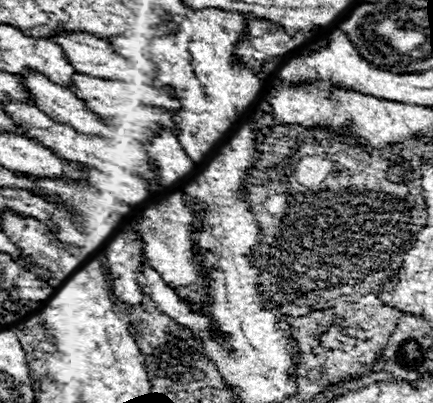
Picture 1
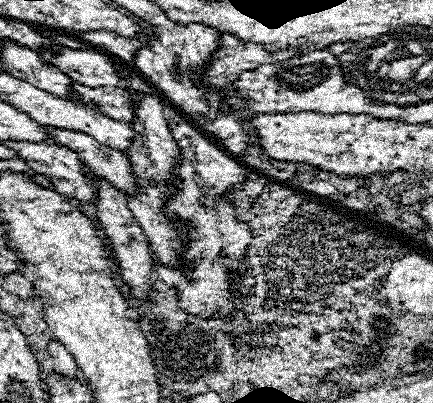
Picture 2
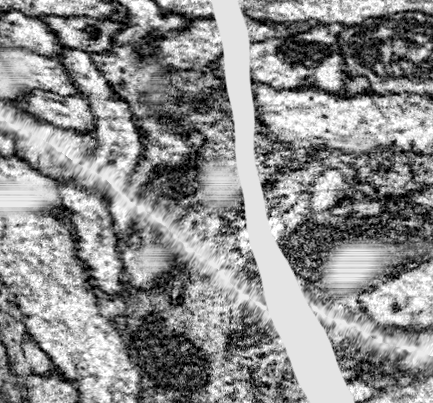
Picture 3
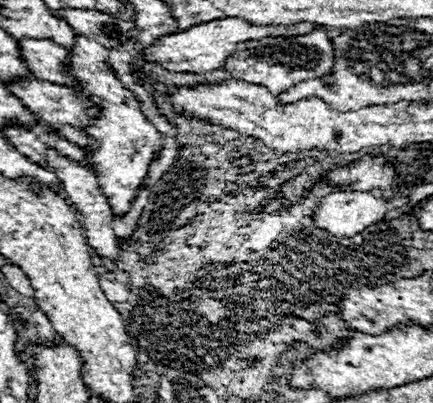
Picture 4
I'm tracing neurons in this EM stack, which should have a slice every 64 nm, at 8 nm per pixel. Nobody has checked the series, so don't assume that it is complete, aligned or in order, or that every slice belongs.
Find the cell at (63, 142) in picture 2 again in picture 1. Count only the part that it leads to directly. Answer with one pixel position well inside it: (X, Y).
(133, 190)

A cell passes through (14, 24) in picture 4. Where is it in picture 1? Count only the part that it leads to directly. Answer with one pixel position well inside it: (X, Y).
(90, 54)

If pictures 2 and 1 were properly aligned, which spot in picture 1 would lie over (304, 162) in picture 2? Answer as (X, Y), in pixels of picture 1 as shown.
(307, 133)

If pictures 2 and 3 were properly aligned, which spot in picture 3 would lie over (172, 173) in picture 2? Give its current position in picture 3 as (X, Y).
(146, 183)

